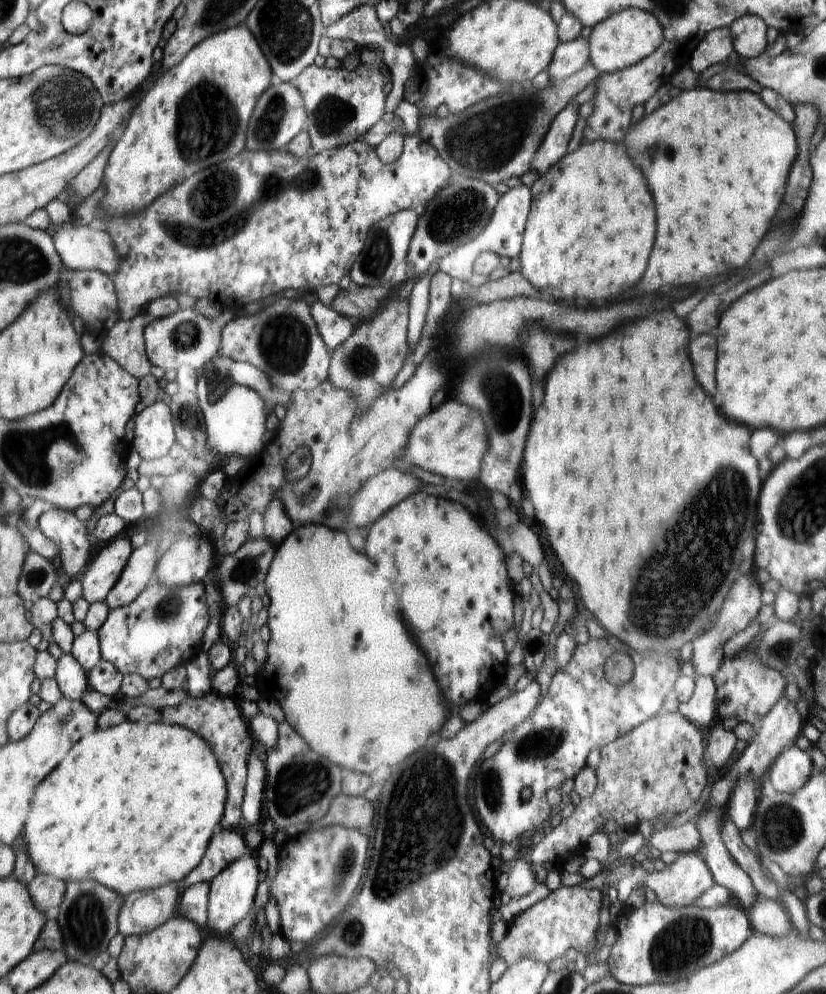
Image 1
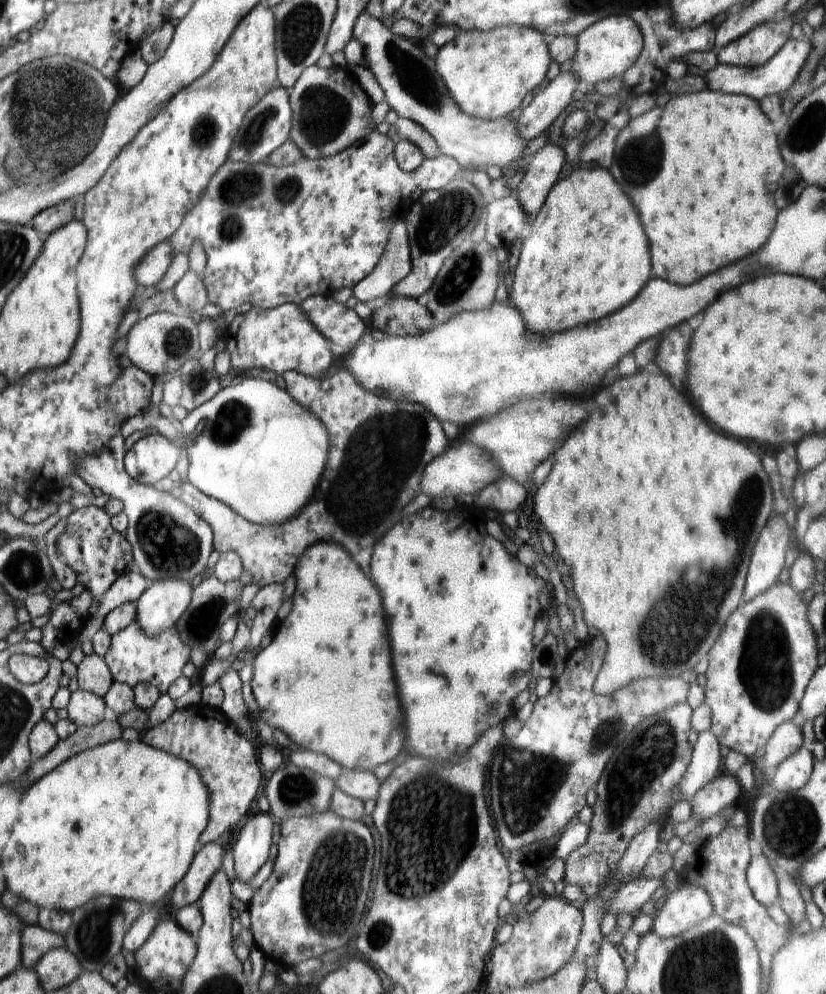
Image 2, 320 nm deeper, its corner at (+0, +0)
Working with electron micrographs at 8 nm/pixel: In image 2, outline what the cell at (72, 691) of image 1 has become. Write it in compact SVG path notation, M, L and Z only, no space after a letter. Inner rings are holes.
M78 688L69 698L67 718L78 727L91 727L105 718L106 708L103 698Z

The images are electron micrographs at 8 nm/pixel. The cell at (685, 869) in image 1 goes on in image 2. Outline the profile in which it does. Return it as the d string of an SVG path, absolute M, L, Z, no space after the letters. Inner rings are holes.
M693 881L670 893L667 900L661 902L653 915L654 931L659 937L669 939L704 922L714 913L708 893Z

